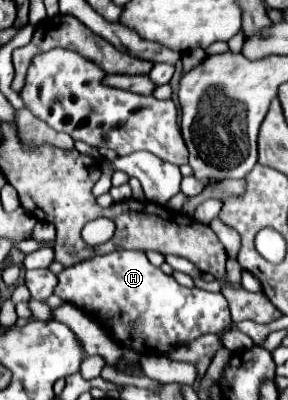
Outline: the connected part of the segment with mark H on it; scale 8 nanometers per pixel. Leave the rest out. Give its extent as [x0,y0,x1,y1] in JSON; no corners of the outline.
[54,249,232,355]

